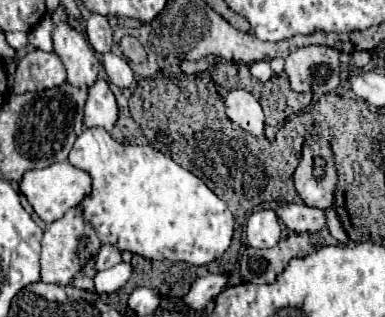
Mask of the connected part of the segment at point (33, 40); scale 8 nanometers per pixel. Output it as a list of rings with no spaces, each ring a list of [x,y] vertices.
[[[44,16],[40,24],[36,24],[30,32],[30,44],[34,48],[40,48],[40,50],[46,50],[50,52],[52,50],[52,18],[50,16]]]

